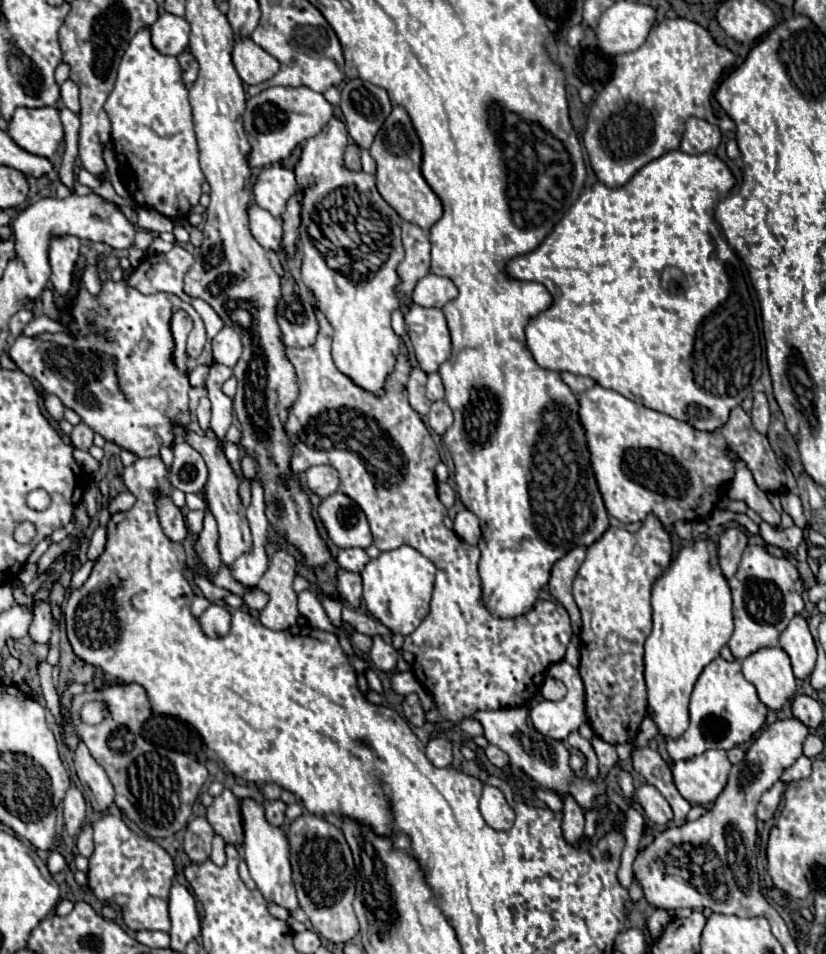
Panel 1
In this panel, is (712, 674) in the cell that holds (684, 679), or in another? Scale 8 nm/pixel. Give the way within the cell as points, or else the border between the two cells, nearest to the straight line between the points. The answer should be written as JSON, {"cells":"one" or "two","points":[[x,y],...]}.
{"cells":"two","points":[[666,739],[680,737],[689,728],[689,705],[695,683],[699,680],[703,669],[719,656]]}

